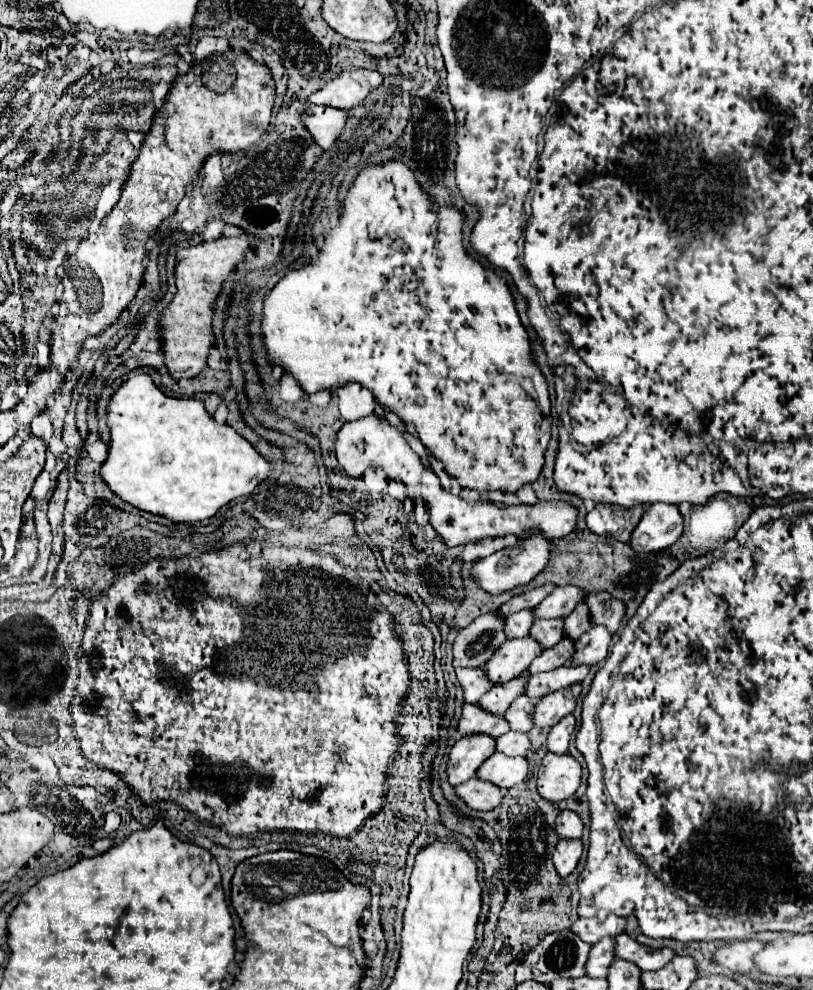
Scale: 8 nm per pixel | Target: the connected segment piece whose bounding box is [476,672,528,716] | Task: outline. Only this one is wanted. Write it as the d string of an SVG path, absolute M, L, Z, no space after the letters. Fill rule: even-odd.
M528 672L512 682L506 682L506 684L498 684L494 686L490 692L486 692L476 704L480 708L484 708L486 712L490 714L496 714L496 716L502 716L508 706L512 704L514 698L522 696L524 694L524 684L526 684L526 678L528 678Z

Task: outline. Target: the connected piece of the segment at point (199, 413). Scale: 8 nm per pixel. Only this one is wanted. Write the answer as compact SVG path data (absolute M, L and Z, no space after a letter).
M130 374L108 398L106 414L110 444L108 456L100 466L102 482L126 504L142 512L164 516L174 524L212 518L224 504L250 494L270 474L272 464L258 456L254 446L236 434L234 428L214 422L200 400L170 398L154 386L148 374Z

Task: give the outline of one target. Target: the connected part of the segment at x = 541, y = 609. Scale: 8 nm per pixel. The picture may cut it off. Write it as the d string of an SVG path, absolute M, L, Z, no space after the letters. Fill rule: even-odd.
M558 586L532 612L536 612L536 618L562 618L568 616L576 604L584 602L584 598L584 592L576 586Z

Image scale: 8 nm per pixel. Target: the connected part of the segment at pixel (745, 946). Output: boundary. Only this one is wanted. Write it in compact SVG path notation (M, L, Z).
M738 940L738 942L728 942L724 944L722 948L718 948L714 954L712 954L712 962L720 964L720 966L726 966L728 970L732 972L740 972L740 974L746 974L746 972L752 972L756 970L754 962L752 962L752 956L762 950L762 942L758 940Z

